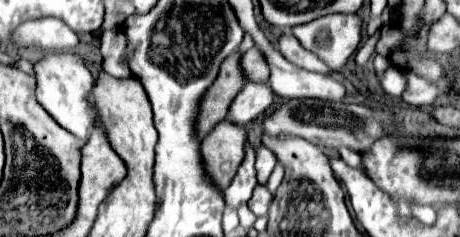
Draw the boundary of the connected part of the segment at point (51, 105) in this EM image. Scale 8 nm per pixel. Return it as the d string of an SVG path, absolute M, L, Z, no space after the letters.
M45 54L35 64L35 76L37 76L37 100L39 104L55 118L59 126L69 130L79 140L87 140L91 128L97 120L97 110L87 100L87 96L93 90L95 78L91 72L83 66L83 60L77 54Z

